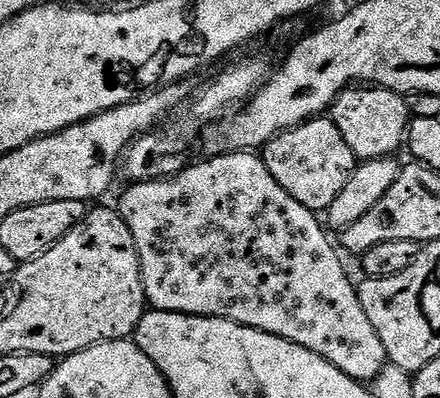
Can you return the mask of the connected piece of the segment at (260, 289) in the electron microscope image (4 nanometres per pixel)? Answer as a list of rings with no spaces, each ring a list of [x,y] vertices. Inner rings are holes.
[[[229,151],[227,155],[204,157],[201,163],[196,163],[193,167],[192,164],[185,166],[184,170],[168,179],[146,179],[128,186],[132,187],[125,189],[118,213],[122,221],[126,221],[126,229],[130,229],[130,237],[134,237],[134,245],[138,249],[144,297],[149,308],[183,315],[200,315],[203,319],[229,319],[243,327],[265,331],[294,345],[302,345],[302,349],[310,349],[310,353],[318,353],[318,357],[330,361],[330,365],[334,365],[357,381],[371,381],[384,368],[388,354],[382,345],[382,337],[378,337],[374,325],[370,325],[370,317],[366,317],[366,309],[362,309],[357,284],[352,284],[343,261],[336,256],[337,248],[334,243],[332,248],[325,224],[316,220],[319,219],[317,212],[306,209],[306,205],[294,201],[294,197],[290,197],[290,193],[286,193],[286,189],[282,189],[282,185],[274,181],[270,169],[266,169],[259,154],[251,151]]]

